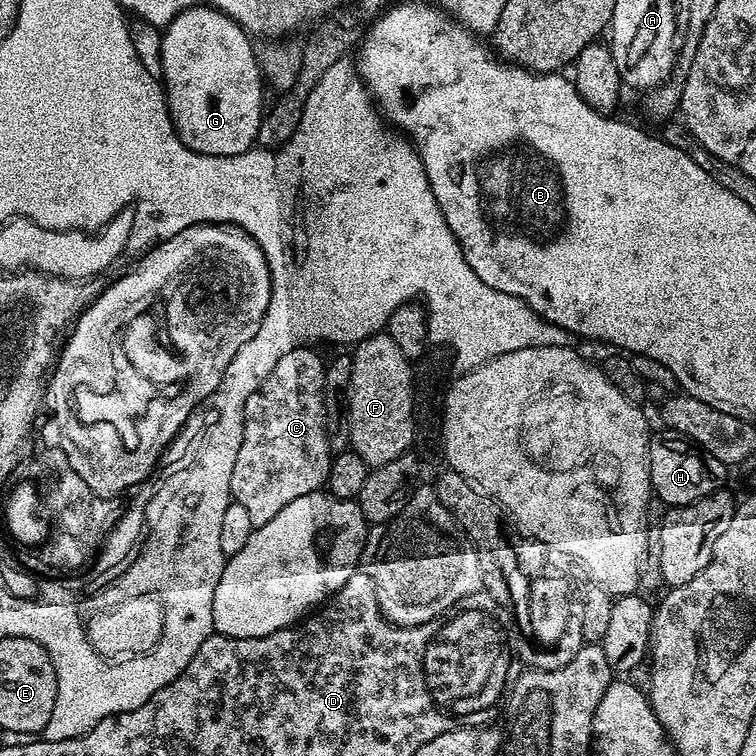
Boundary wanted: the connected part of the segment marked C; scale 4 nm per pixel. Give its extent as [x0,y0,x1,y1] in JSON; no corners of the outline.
[230,347,334,528]

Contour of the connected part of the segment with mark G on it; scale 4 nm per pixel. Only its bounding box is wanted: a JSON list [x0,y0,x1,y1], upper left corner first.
[160,2,266,156]

